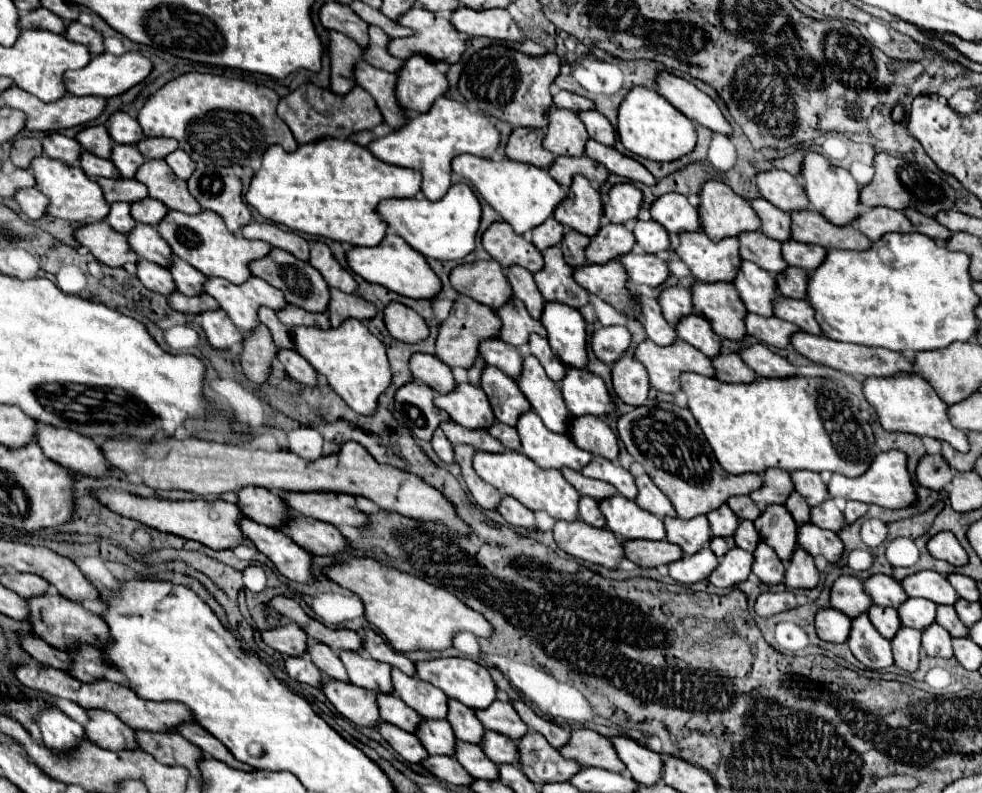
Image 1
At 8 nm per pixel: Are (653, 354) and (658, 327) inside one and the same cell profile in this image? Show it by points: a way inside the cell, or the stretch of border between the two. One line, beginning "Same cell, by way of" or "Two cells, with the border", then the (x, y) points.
Two cells, with the border (648, 338), (651, 341), (653, 341), (653, 343), (656, 343), (661, 347), (668, 347), (669, 345), (673, 345), (673, 343), (676, 343), (679, 340)

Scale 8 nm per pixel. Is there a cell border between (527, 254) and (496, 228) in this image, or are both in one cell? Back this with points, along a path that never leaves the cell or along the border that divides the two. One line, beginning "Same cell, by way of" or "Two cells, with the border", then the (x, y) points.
Same cell, by way of (526, 255)

